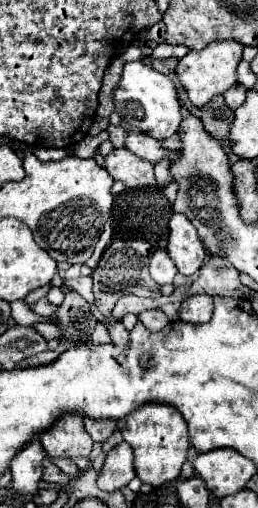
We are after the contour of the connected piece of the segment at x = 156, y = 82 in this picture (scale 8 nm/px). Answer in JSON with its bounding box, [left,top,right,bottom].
[113,63,181,139]

